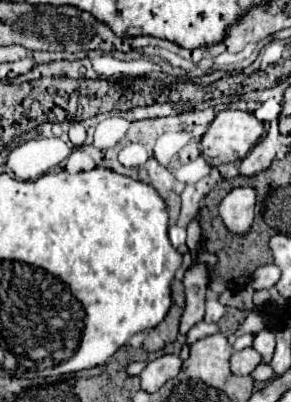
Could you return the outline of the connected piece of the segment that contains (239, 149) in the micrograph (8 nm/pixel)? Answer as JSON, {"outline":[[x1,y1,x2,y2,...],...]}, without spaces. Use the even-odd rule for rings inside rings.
{"outline":[[222,111,216,115,200,141,208,165,224,165,244,159,264,135,264,125,244,111]]}

